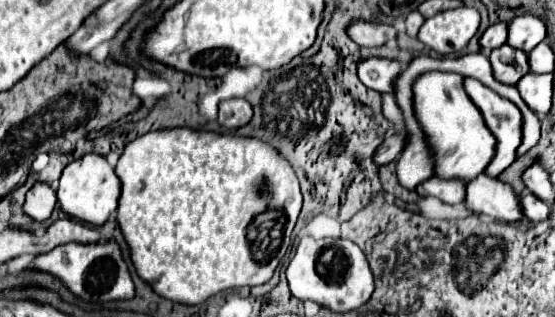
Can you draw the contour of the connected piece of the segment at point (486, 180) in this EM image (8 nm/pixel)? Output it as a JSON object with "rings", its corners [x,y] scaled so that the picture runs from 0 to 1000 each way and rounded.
{"rings":[[[863,552],[841,577],[838,653],[852,672],[903,691],[906,703],[932,703],[942,691],[939,640],[924,590],[877,552]]]}

